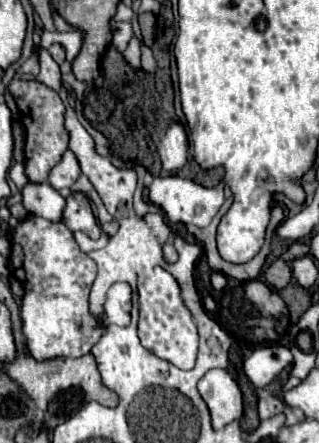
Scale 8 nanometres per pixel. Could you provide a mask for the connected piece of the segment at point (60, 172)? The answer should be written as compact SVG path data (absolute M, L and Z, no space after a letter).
M70 150L62 156L62 162L58 166L54 166L54 170L50 170L48 176L48 184L54 190L62 190L62 188L70 188L80 176L80 166L78 162L74 162L74 154L70 154Z

